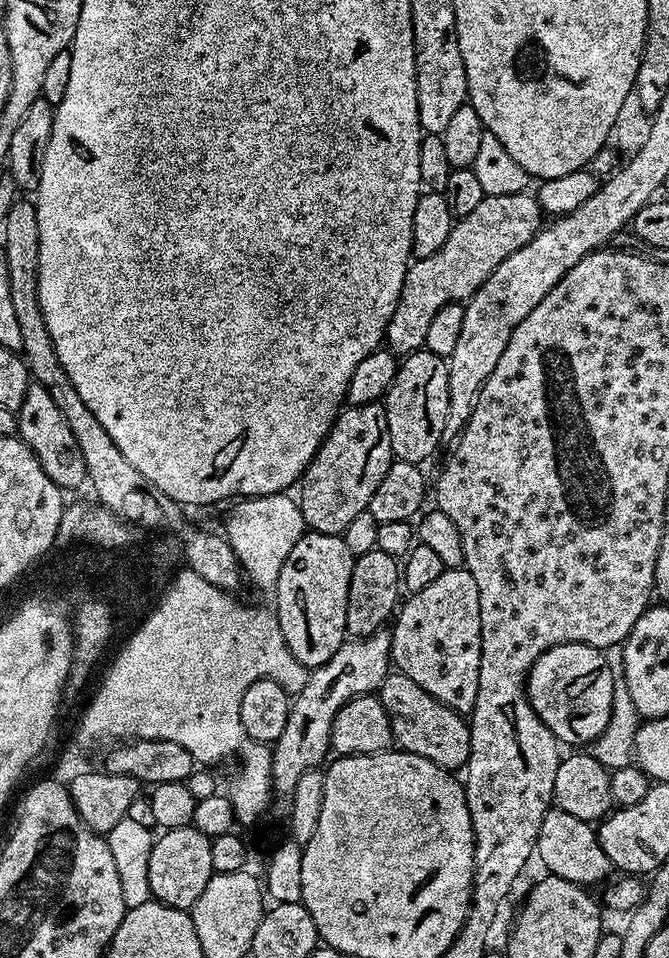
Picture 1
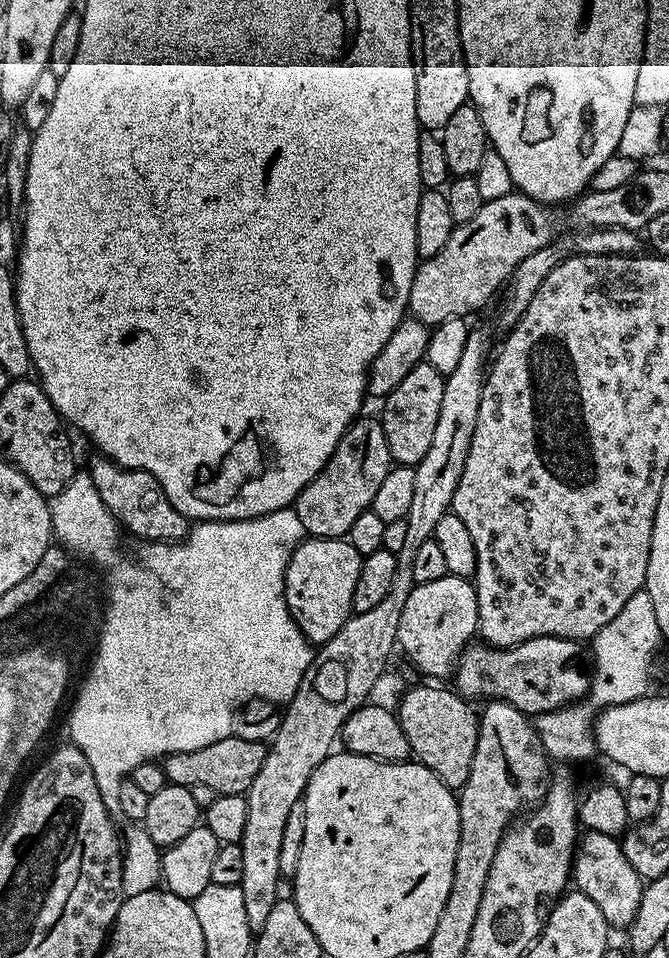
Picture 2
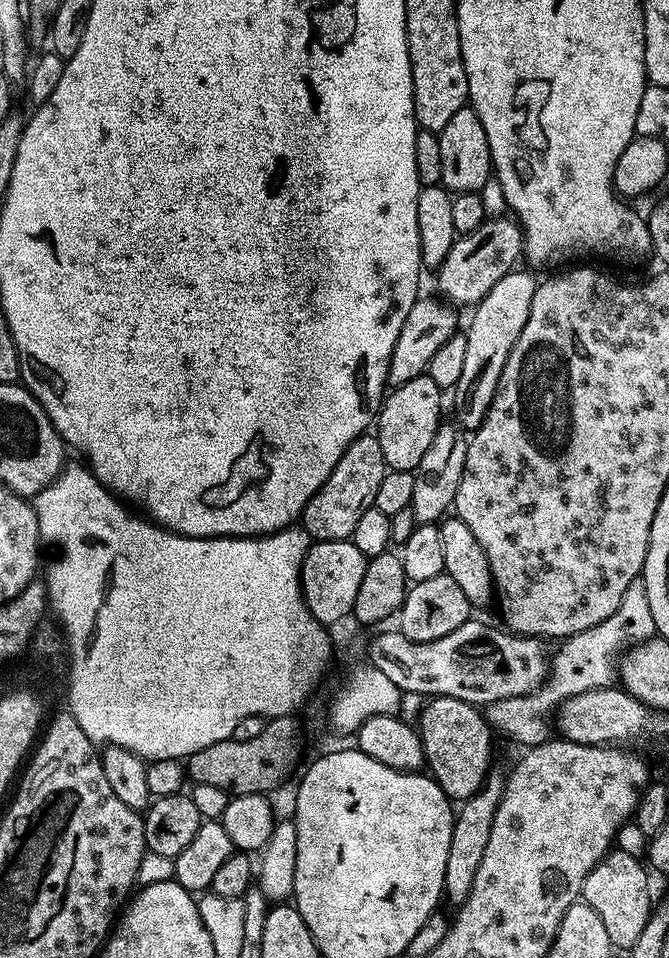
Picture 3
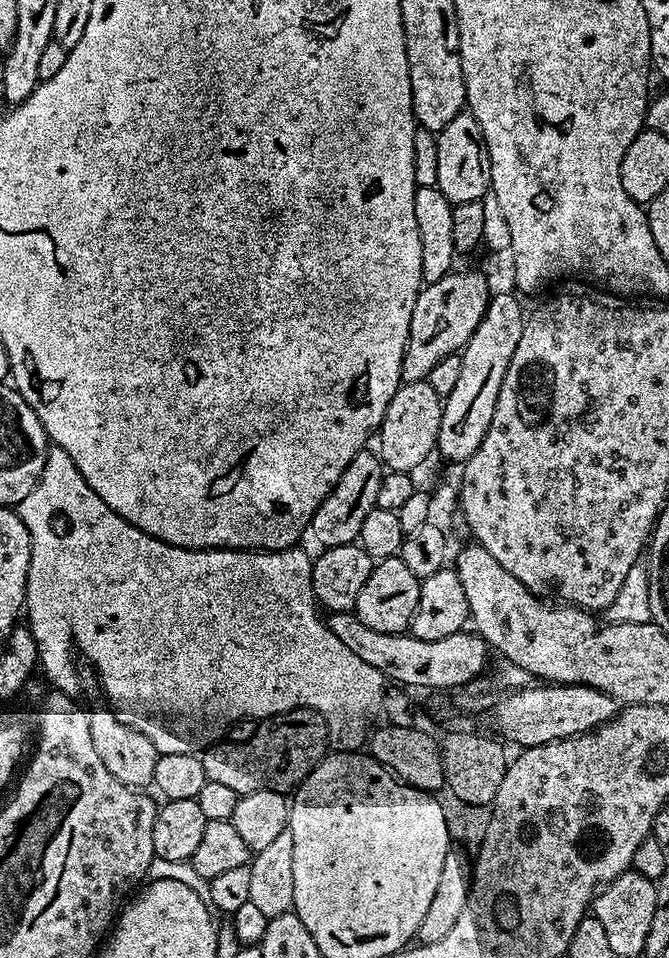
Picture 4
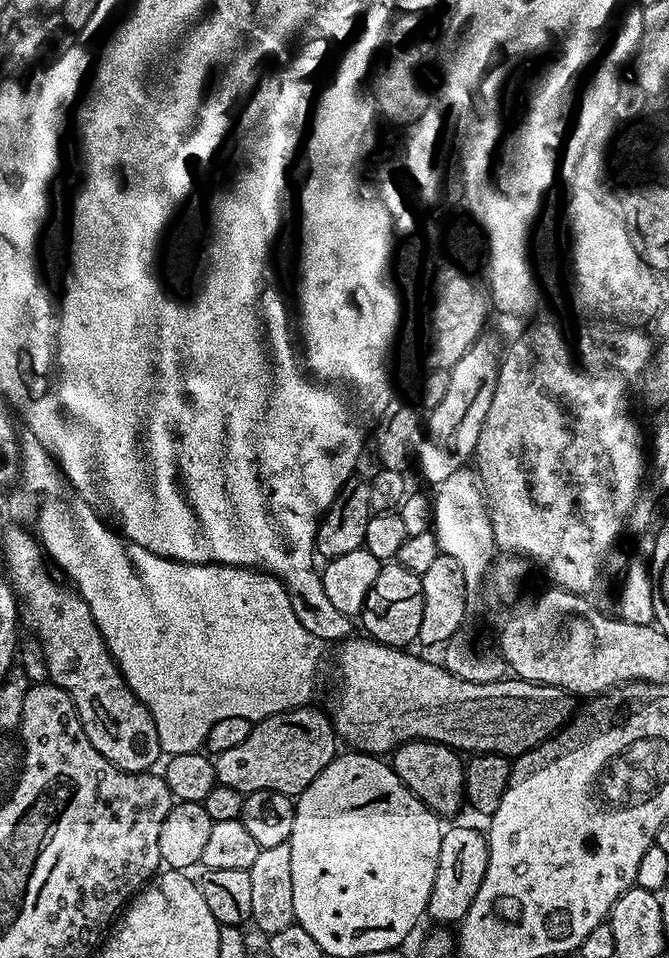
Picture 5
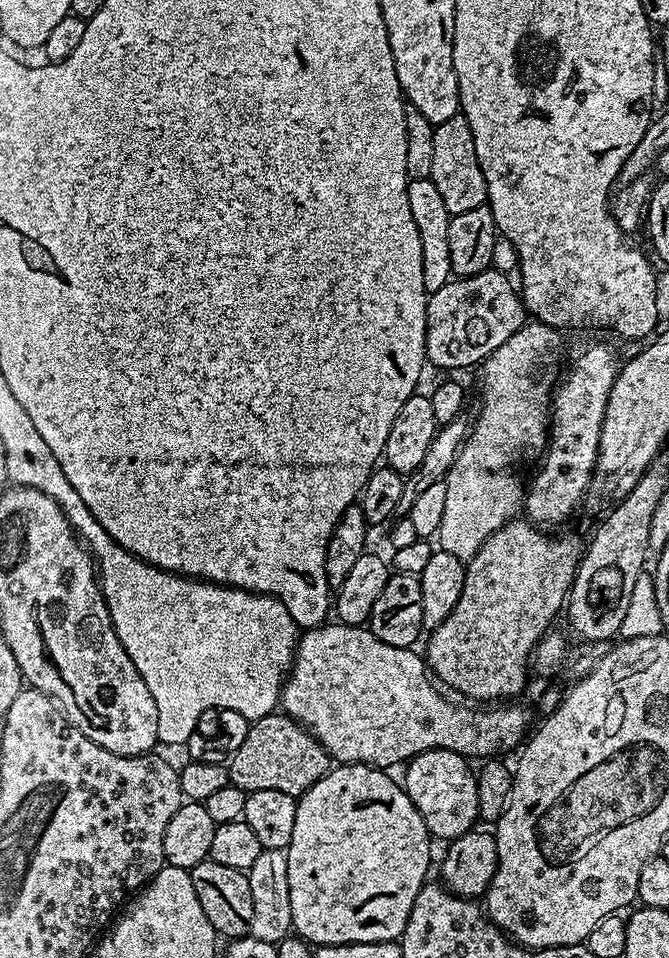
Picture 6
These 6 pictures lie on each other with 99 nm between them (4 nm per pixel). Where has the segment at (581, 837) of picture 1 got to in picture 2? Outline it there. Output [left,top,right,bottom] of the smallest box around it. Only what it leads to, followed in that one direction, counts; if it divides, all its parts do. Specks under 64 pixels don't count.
[571,831,645,930]

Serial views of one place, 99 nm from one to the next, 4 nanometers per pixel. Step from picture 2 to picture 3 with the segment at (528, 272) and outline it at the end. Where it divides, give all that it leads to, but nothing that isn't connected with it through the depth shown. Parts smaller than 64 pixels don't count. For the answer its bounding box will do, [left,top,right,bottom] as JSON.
[454,271,538,431]

